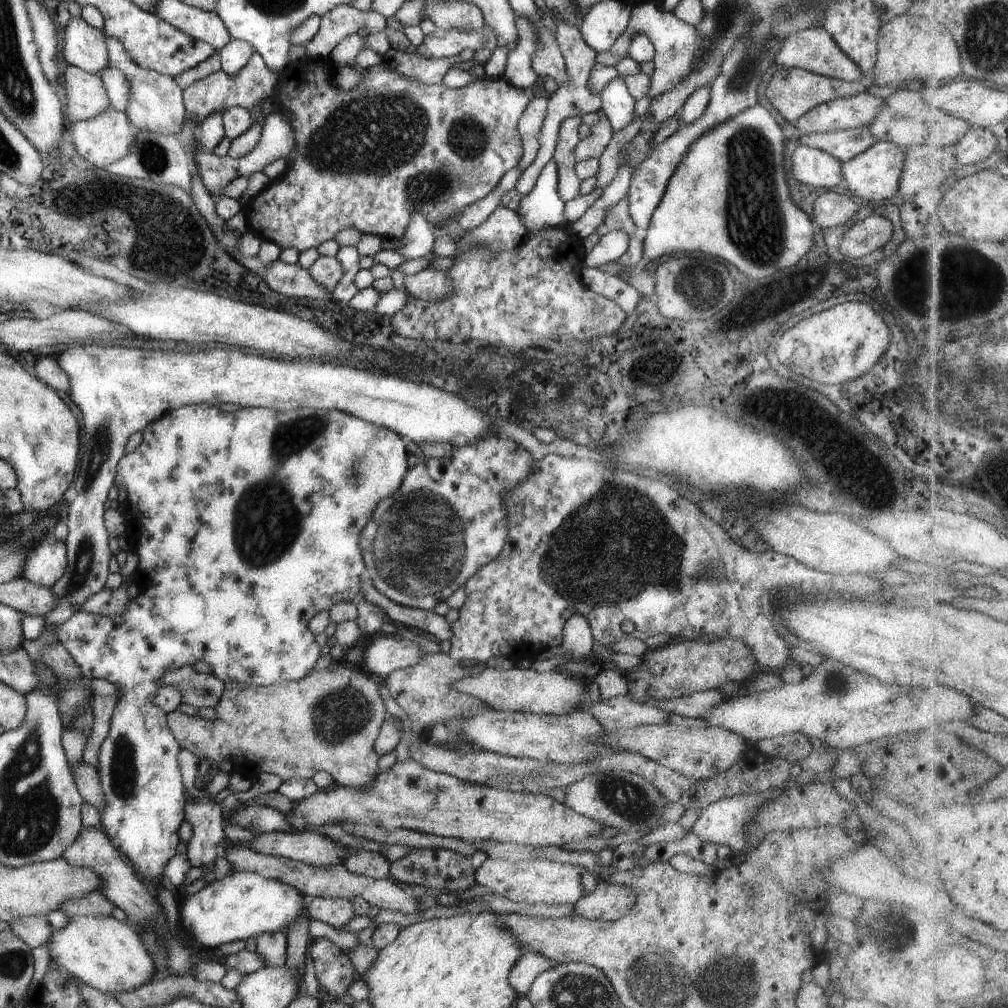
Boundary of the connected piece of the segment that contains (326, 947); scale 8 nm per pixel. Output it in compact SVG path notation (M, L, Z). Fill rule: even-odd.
M325 938L312 939L309 952L319 992L329 1001L347 995L349 984L354 982L351 960Z

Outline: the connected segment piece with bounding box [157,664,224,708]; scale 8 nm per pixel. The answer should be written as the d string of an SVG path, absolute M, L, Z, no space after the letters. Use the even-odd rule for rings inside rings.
M183 664L179 668L167 670L157 684L159 687L169 685L177 688L183 704L193 708L213 708L219 702L224 682L209 673L195 672L191 664Z

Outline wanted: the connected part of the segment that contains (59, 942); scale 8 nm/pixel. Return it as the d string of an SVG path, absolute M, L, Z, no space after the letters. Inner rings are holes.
M79 915L69 918L68 922L59 930L53 930L51 938L45 942L48 948L49 960L55 960L59 969L69 972L87 986L102 993L127 992L135 987L143 986L155 976L155 966L151 954L141 944L137 931L127 922L117 921L111 916Z

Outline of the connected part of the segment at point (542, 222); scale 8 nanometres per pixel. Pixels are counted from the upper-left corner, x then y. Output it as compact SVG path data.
M551 157L541 169L529 192L521 196L515 214L526 232L535 232L545 226L557 226L565 221L565 203L557 194L557 162Z

